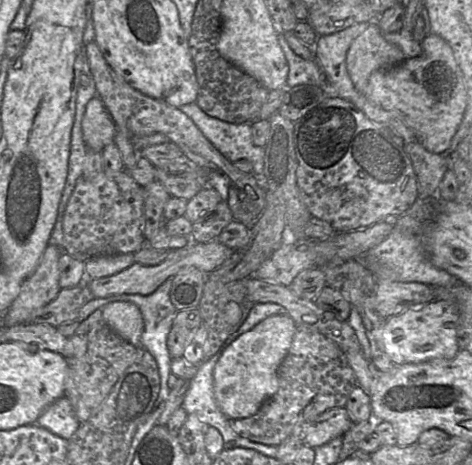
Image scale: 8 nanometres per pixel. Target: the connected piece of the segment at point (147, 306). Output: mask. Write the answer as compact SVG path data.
M167 279L163 282L154 292L149 295L140 295L140 294L118 294L112 295L109 297L98 297L93 298L88 301L88 297L86 293L83 291L83 295L85 297L86 303L79 310L77 321L82 322L86 319L92 312L97 309L101 309L107 303L113 301L130 301L137 305L139 308L141 315L144 321L144 328L141 335L140 346L148 350L152 356L155 358L155 361L158 366L159 375L160 375L160 391L158 394L158 398L153 406L152 411L145 417L147 418L147 422L144 424L146 426L149 425L149 430L151 430L156 424L158 424L158 419L162 412L164 411L165 404L170 392L170 388L168 387L167 380L169 374L171 374L170 366L171 366L171 356L169 354L167 348L167 336L172 324L172 321L177 313L177 309L170 301L169 291L171 288L171 279Z

